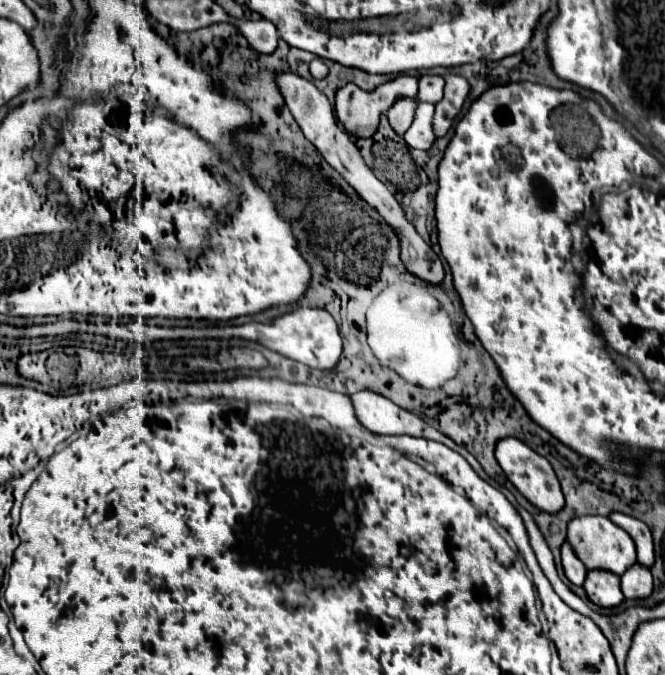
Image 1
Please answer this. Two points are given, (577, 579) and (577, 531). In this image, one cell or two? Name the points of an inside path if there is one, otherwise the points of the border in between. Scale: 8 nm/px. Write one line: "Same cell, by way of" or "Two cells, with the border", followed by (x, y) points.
Two cells, with the border (566, 541), (571, 545), (571, 550), (574, 550), (574, 553), (583, 561), (583, 566), (586, 566), (587, 570)

